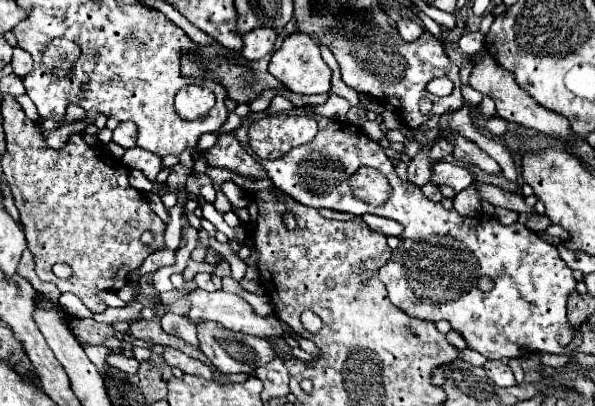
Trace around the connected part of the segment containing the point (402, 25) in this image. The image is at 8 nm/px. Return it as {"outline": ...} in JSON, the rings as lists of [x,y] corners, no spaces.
{"outline":[[[399,20],[397,30],[405,42],[415,42],[423,34],[421,26],[417,26],[413,20]]]}

